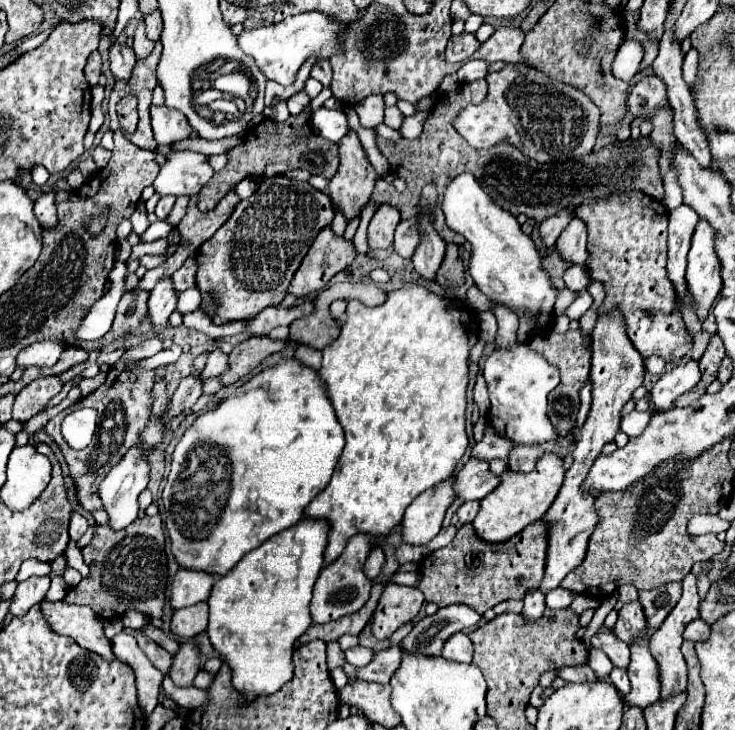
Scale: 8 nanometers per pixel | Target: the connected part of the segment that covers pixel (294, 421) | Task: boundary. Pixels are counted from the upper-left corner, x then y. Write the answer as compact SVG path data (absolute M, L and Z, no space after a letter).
M294 358L288 362L282 360L278 366L266 368L240 388L244 390L236 396L224 398L214 410L202 414L186 430L172 454L166 486L174 486L172 494L166 494L166 498L162 492L162 502L166 510L164 526L172 542L172 554L178 566L184 568L178 570L172 582L170 606L174 610L208 600L210 588L214 584L214 578L210 574L226 576L226 572L234 568L244 554L258 548L262 542L282 532L284 528L294 526L304 516L304 508L312 502L314 494L318 494L318 490L330 482L330 474L344 448L344 430L334 414L334 408L330 406L330 400L326 400L328 396L316 370L298 364Z

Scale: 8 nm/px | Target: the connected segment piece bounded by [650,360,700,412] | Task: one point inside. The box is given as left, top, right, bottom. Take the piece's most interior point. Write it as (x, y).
(672, 384)

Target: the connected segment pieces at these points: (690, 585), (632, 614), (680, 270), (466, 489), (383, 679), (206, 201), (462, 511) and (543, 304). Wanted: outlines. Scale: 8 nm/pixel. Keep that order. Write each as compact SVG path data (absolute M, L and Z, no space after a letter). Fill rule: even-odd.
M688 574L684 580L682 580L682 598L678 600L678 604L674 606L674 610L668 614L666 622L656 630L652 632L650 636L650 652L654 654L654 660L658 662L658 674L660 674L660 686L662 686L662 692L660 692L660 700L666 700L666 698L672 698L680 692L686 690L686 662L684 662L684 656L680 652L680 646L682 646L682 632L684 628L698 618L698 606L700 606L700 600L698 600L698 590L696 590L696 576L694 574Z
M640 602L624 604L622 610L618 612L618 622L614 626L614 636L630 646L646 630L648 630L648 624L646 624L646 616L644 616L644 610L642 610Z
M682 204L676 210L670 212L670 224L668 224L668 264L666 272L670 276L670 282L674 282L674 290L678 290L678 312L684 308L684 296L686 296L686 256L690 250L690 238L694 234L694 228L698 224L698 214Z
M470 458L460 474L456 476L456 492L460 492L462 500L482 500L500 484L500 476L492 474L488 462Z
M390 646L388 650L378 652L368 666L358 670L358 674L362 674L362 680L386 684L392 678L394 670L400 666L400 660L402 660L400 648L398 646Z
M306 110L300 112L298 116L290 116L282 124L266 118L262 124L258 124L254 130L250 130L246 136L246 142L228 152L228 164L220 172L216 172L210 178L210 182L200 190L198 208L202 212L214 210L214 206L220 202L220 198L228 194L230 186L244 178L260 180L260 178L270 178L274 174L282 174L286 170L302 168L302 170L308 170L310 174L320 174L330 180L338 170L338 146L334 142L326 142L318 134L312 134L306 118L310 118ZM298 132L308 132L308 134L298 134Z
M464 502L464 504L458 508L458 512L456 512L458 518L460 518L460 524L470 524L470 522L476 518L478 508L480 508L478 502Z
M468 172L458 174L444 190L442 212L450 230L462 234L472 246L470 276L482 294L512 310L528 310L534 314L538 330L546 330L552 320L556 288L552 286L546 270L540 268L540 252L530 236L524 236L516 218L490 202L490 196L478 186L476 178Z

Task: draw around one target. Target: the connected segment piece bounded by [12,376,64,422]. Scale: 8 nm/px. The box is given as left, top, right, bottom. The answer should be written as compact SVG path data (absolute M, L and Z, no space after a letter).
M46 376L30 382L22 392L16 396L14 408L12 408L12 418L26 422L32 416L36 416L60 390L64 382L60 376Z

